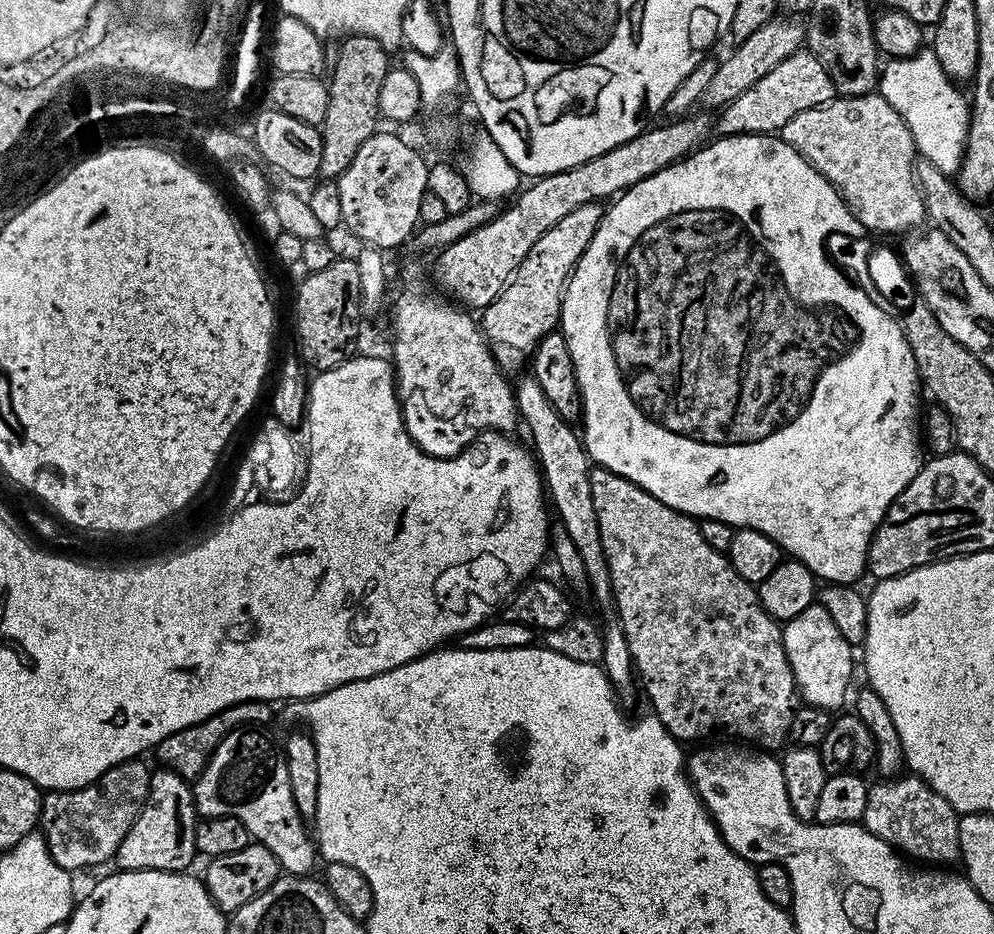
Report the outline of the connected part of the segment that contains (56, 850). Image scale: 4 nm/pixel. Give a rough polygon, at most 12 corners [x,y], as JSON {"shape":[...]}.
{"shape":[[145,773],[43,793],[50,858],[76,874],[115,857]]}

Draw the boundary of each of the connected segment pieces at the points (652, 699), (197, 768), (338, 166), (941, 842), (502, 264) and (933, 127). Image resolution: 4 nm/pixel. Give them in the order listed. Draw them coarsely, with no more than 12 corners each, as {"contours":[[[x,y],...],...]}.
{"contours":[[[590,498],[639,687],[681,742],[789,739],[781,625],[693,517]],[[242,702],[156,744],[157,765],[195,781],[218,742],[268,726],[273,705]],[[339,41],[320,128],[320,180],[339,180],[378,131],[390,53]],[[921,776],[873,783],[865,828],[905,857],[959,861],[960,816]],[[685,114],[569,172],[533,179],[505,212],[435,257],[465,309],[488,308],[530,246],[701,147]],[[930,50],[889,59],[879,95],[917,153],[955,174],[970,100]]]}

